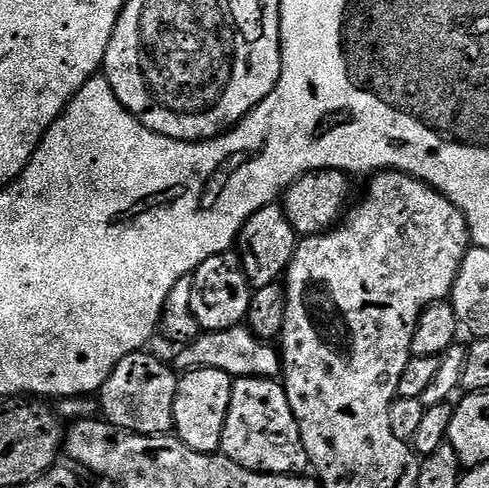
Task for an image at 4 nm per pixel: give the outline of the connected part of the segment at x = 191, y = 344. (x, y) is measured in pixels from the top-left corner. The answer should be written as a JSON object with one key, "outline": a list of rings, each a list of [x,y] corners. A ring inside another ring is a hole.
{"outline":[[[245,324],[224,331],[199,332],[197,339],[189,341],[177,350],[178,358],[172,361],[178,371],[191,369],[215,369],[224,371],[229,377],[269,377],[277,378],[282,372],[279,350],[269,341],[261,341]]]}

